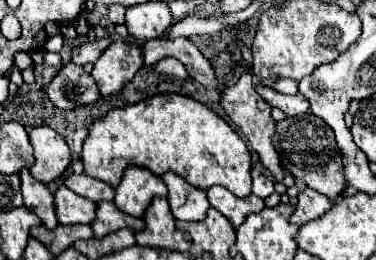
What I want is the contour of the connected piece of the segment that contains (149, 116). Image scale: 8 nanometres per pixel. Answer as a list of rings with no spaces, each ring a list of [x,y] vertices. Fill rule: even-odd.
[[[157,94],[133,106],[115,108],[107,112],[107,116],[93,122],[93,126],[89,128],[89,136],[81,152],[81,162],[85,166],[85,174],[111,186],[117,186],[123,176],[123,170],[135,164],[151,170],[155,176],[161,176],[171,170],[199,190],[207,190],[211,186],[225,186],[241,198],[251,194],[251,154],[245,142],[221,116],[217,116],[213,110],[209,110],[195,98],[181,94]]]

